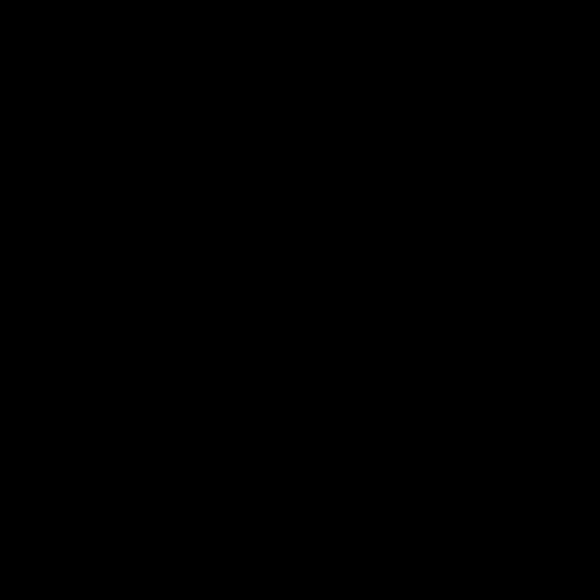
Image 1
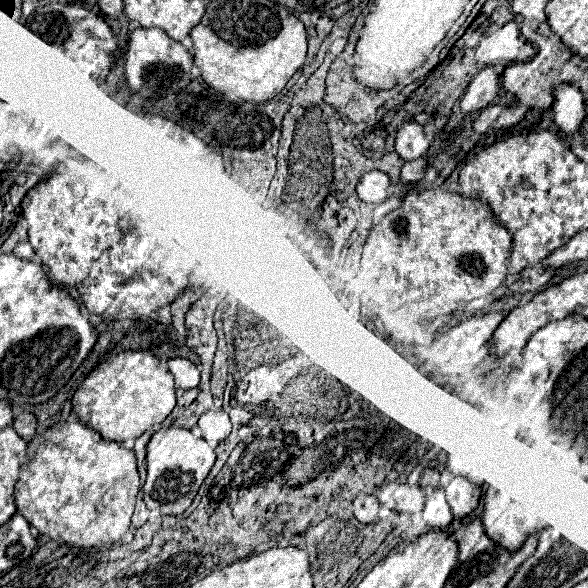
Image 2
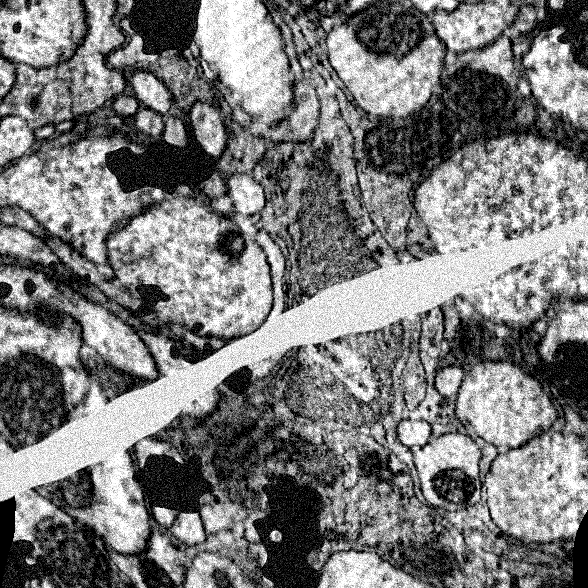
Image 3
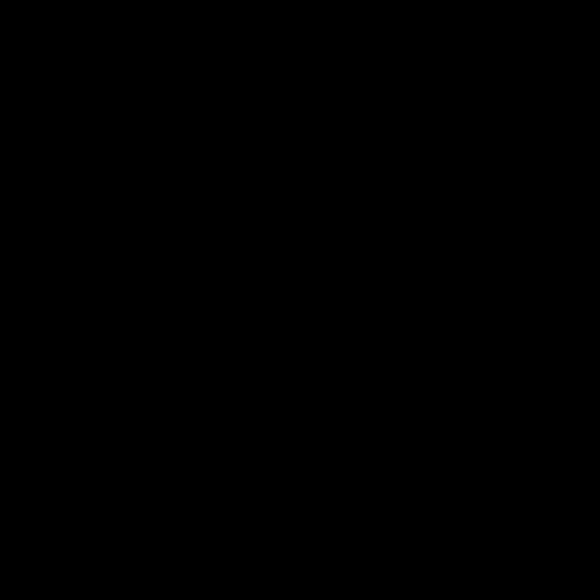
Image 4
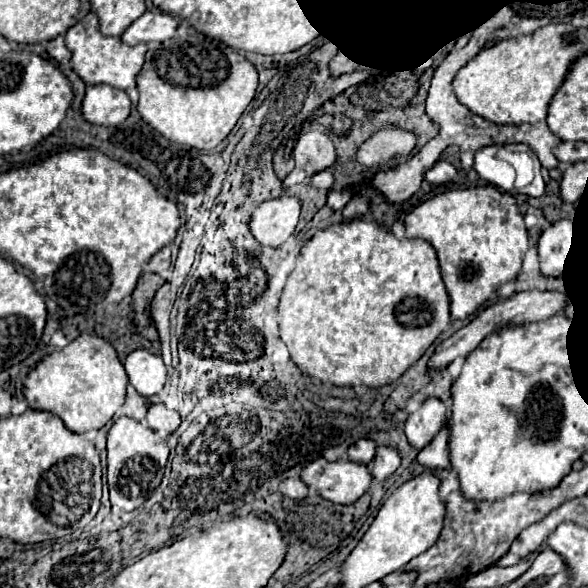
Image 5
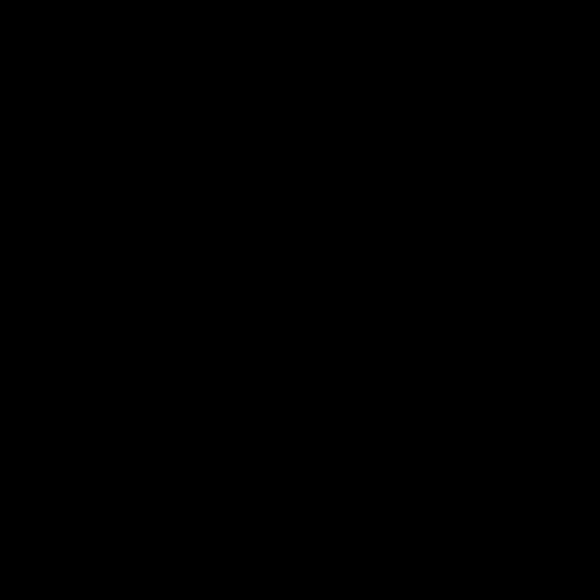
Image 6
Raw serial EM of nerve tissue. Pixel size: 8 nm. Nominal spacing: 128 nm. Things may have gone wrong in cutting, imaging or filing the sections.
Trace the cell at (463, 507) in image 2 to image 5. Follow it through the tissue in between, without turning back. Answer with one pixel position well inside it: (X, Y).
(435, 454)

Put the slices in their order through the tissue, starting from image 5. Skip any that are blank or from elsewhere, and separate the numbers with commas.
5, 2, 3

